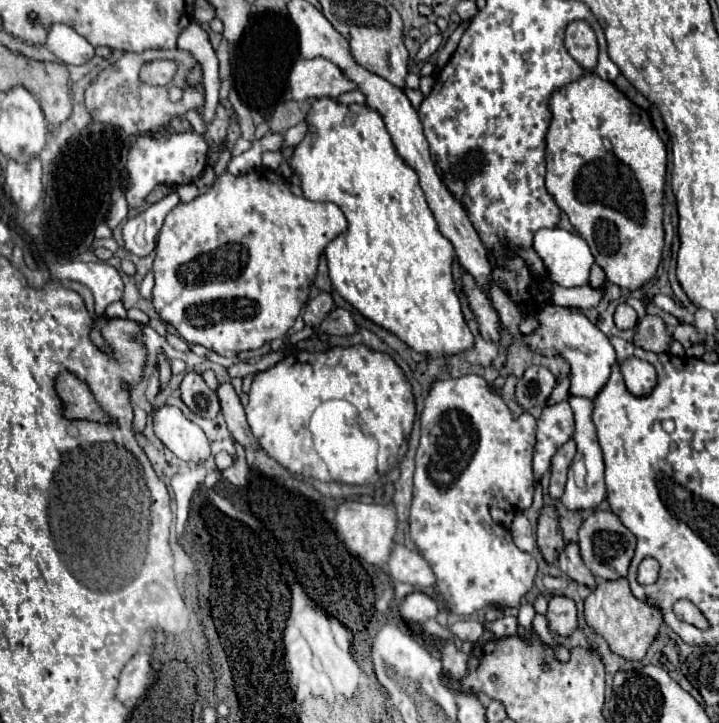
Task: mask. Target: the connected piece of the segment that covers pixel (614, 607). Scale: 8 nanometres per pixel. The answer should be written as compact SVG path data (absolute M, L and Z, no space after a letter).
M618 577L614 581L602 581L600 585L596 585L596 589L588 595L584 603L584 617L586 623L608 641L610 649L616 655L636 661L640 661L646 655L650 643L654 641L662 625L662 611L642 599L636 599L630 591L626 577Z

